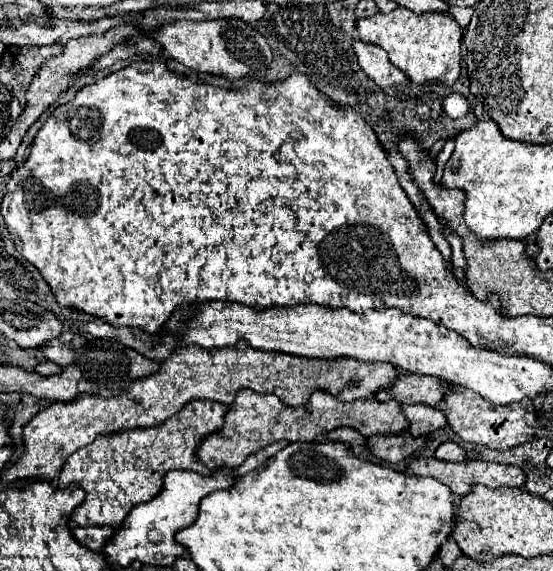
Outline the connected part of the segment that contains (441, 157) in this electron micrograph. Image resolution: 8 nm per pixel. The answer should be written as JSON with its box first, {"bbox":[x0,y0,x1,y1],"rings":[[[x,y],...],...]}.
{"bbox":[434,139,455,185],"rings":[[[453,139],[446,141],[443,149],[437,155],[437,165],[436,165],[436,174],[434,176],[434,182],[437,185],[440,185],[441,179],[444,172],[444,167],[447,161],[450,159],[455,148],[455,143]]]}

